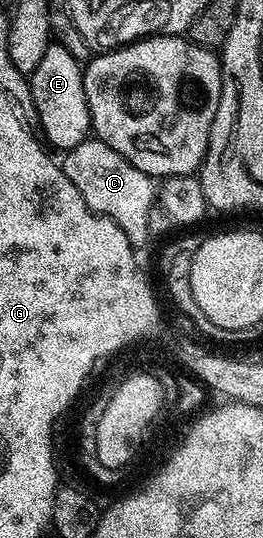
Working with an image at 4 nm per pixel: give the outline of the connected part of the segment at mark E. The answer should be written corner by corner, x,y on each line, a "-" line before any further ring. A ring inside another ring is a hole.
52,43
42,56
41,63
37,63
37,71
29,74
33,103
39,116
38,128
43,129
42,136
46,144
56,145
60,151
80,145
88,140
92,132
89,103
85,99
83,70
84,66
64,45

